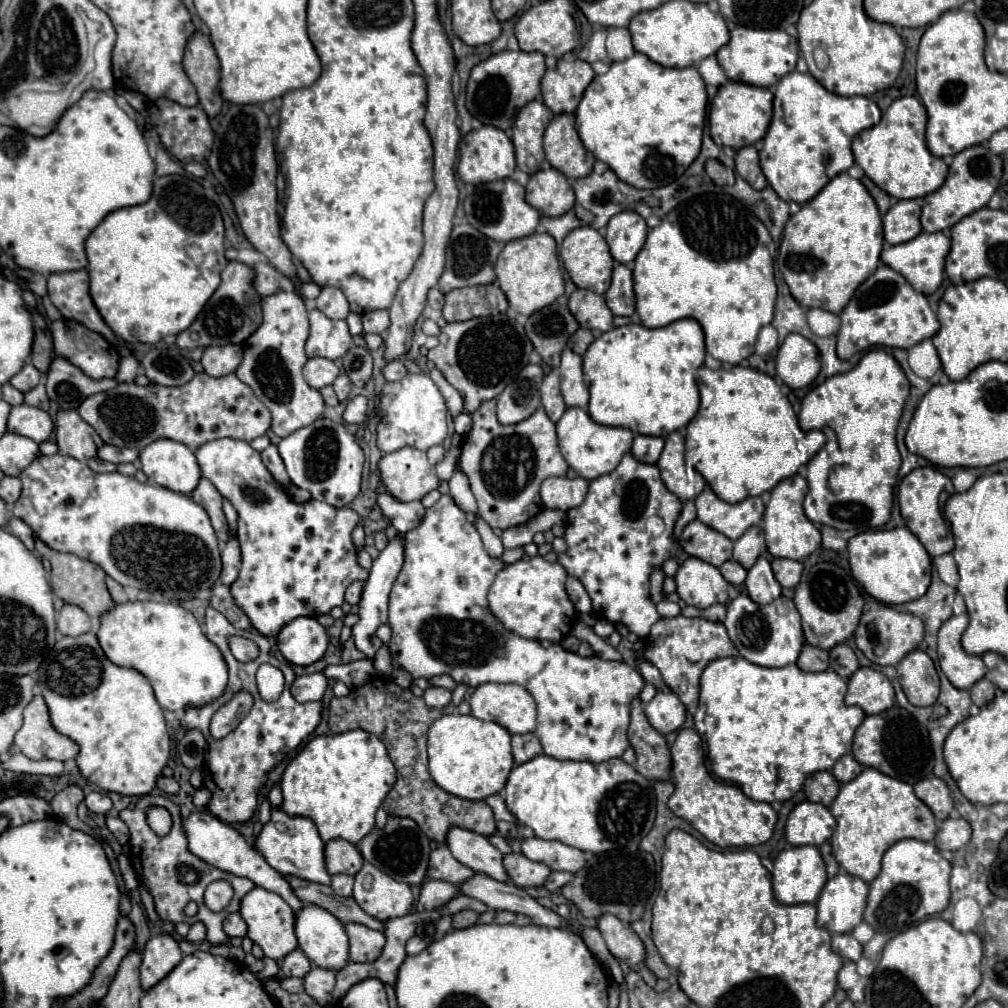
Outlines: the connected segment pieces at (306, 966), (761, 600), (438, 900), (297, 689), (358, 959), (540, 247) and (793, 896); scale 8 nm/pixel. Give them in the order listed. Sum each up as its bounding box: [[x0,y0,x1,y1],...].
[[280,949,312,977],[744,557,782,605],[416,879,460,911],[292,673,328,703],[344,923,384,963],[494,233,564,317],[772,845,826,905]]

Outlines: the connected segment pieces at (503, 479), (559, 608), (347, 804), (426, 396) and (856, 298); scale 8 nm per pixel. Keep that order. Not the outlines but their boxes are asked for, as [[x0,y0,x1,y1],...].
[[460,399,568,529],[488,555,576,643],[282,729,396,845],[376,373,448,453],[838,265,940,359]]

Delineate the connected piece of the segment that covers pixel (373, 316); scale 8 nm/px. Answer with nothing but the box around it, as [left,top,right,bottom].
[362,309,390,335]

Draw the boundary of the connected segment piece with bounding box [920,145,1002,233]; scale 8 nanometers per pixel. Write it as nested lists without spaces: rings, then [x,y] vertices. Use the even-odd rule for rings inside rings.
[[[974,145],[974,147],[960,151],[950,165],[950,173],[948,173],[944,185],[938,191],[924,197],[920,216],[922,229],[926,233],[950,229],[962,217],[986,207],[992,193],[1000,185],[1000,177],[1002,177],[1002,159],[998,155],[994,155],[988,147]]]

